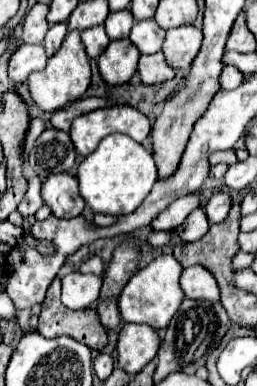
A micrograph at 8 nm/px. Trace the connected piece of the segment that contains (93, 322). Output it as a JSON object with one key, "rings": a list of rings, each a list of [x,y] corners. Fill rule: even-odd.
{"rings":[[[54,278],[54,282],[48,288],[46,300],[42,302],[42,312],[40,312],[40,318],[38,318],[38,332],[46,338],[56,338],[56,336],[62,336],[62,334],[72,336],[92,350],[102,350],[108,344],[108,332],[100,324],[100,318],[96,316],[94,308],[74,312],[74,310],[68,310],[68,308],[62,306],[62,302],[60,302],[60,278]]]}

